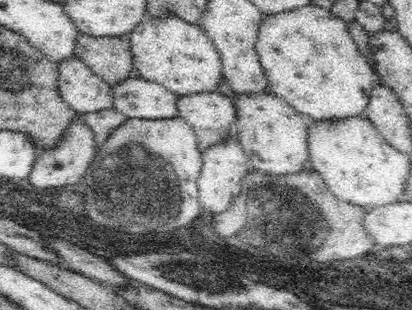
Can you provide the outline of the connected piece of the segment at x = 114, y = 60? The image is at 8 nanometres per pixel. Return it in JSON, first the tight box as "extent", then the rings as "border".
{"extent":[75,34,135,85],"border":[[[80,34],[75,58],[84,61],[94,74],[111,85],[135,75],[130,41],[126,37],[95,37]]]}

